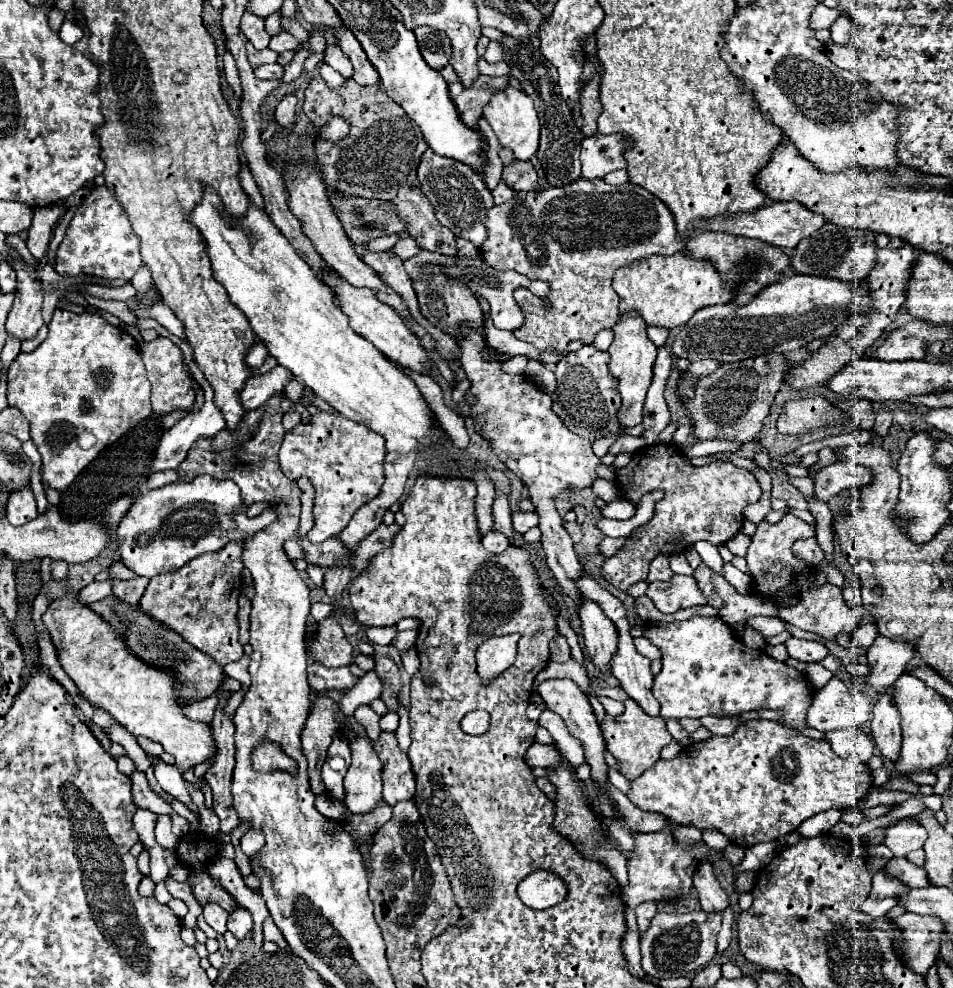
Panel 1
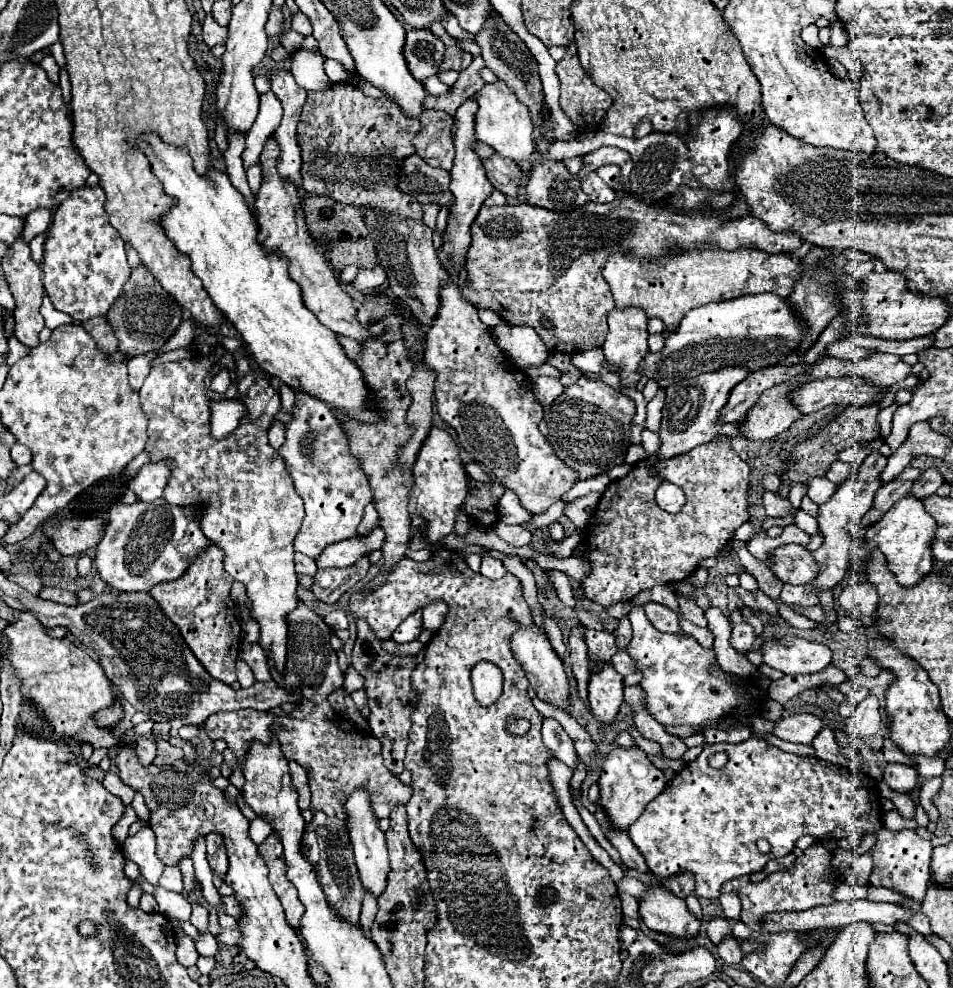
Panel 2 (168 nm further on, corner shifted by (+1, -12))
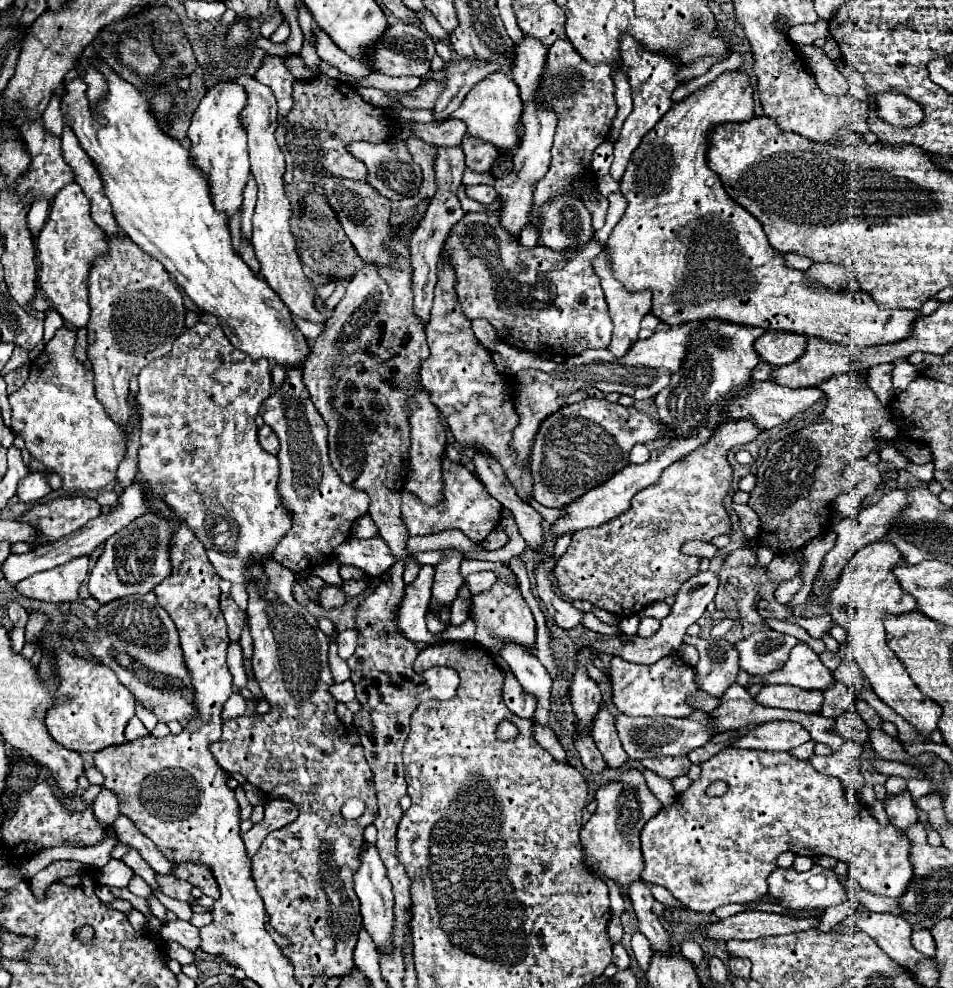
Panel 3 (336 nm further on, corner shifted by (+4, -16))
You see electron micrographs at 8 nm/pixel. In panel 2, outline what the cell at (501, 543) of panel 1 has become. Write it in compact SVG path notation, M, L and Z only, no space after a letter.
M491 556L483 558L483 564L481 564L481 574L483 576L487 576L491 580L497 580L497 578L505 576L505 572L507 570L505 570L505 566L503 566L503 562L499 558L491 558Z

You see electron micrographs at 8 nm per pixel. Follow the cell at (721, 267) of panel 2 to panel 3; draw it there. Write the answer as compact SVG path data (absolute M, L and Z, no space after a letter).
M732 70L732 72L724 72L720 74L716 80L712 80L710 84L698 88L696 92L692 92L688 98L676 102L664 118L660 118L660 122L642 138L640 146L632 152L626 172L620 180L620 192L626 198L626 212L620 218L620 222L614 226L612 236L608 238L606 246L608 246L608 256L612 262L612 270L614 270L614 278L620 280L626 290L630 292L638 292L638 290L652 290L652 314L656 318L660 318L662 322L670 324L670 326L678 326L684 322L694 322L694 320L704 320L704 318L722 318L728 322L738 322L738 324L748 324L748 326L760 326L764 330L782 330L782 332L796 332L808 338L820 338L824 342L832 342L832 344L850 344L850 346L876 346L876 344L890 344L890 342L898 342L904 340L910 332L912 332L912 320L916 320L918 312L916 310L882 310L876 306L876 302L872 300L872 296L868 292L834 292L828 290L824 286L818 284L806 284L806 276L800 270L790 270L784 266L784 258L780 252L776 252L768 240L766 234L760 226L760 222L748 214L740 204L732 202L732 198L726 194L726 190L722 188L722 182L718 176L714 176L714 172L706 166L706 148L708 148L708 130L714 128L716 124L726 124L726 122L746 122L754 116L754 100L752 100L752 86L750 86L750 78L748 74L740 72L740 70Z

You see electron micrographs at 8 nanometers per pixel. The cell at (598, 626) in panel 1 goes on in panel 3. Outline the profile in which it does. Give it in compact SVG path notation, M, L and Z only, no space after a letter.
M600 708L600 712L596 714L592 738L610 768L622 768L626 764L626 752L622 750L620 738L612 724L612 714L606 708Z

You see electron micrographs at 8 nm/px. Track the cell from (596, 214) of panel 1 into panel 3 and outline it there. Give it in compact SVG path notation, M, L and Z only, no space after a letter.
M484 212L464 214L464 218L454 224L440 256L448 256L448 262L456 272L456 294L468 320L484 318L488 320L498 338L504 344L530 350L530 352L550 352L558 356L576 356L588 348L608 348L612 334L612 320L608 316L608 306L604 292L600 288L600 278L592 268L592 258L600 254L602 244L590 240L578 252L552 252L546 246L534 246L526 250L518 240L500 228L496 216Z

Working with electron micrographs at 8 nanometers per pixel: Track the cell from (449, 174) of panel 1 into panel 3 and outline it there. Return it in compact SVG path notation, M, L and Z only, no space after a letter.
M392 138L384 144L368 144L368 142L352 142L348 146L348 152L356 156L360 162L368 168L368 184L372 184L382 196L388 200L402 200L406 196L416 196L418 188L422 186L422 172L420 166L412 160L412 156L406 150L406 144L402 144L398 138Z

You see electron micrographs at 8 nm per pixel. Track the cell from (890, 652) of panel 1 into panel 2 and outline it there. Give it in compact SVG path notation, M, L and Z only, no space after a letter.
M869 694L865 700L857 704L857 710L851 720L847 720L847 734L851 738L865 738L869 734L875 734L881 724L879 714L879 698Z

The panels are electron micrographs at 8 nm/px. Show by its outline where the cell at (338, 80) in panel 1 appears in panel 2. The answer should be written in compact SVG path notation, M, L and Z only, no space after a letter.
M297 50L293 54L293 66L291 66L291 74L293 74L295 82L305 90L325 90L325 88L329 88L331 80L325 74L325 59L322 54Z

